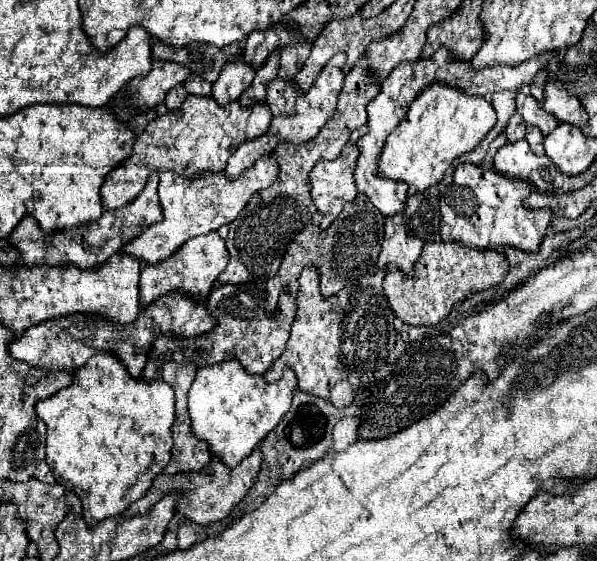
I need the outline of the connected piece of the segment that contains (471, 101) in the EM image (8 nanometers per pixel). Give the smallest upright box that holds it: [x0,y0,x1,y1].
[376,84,496,194]

